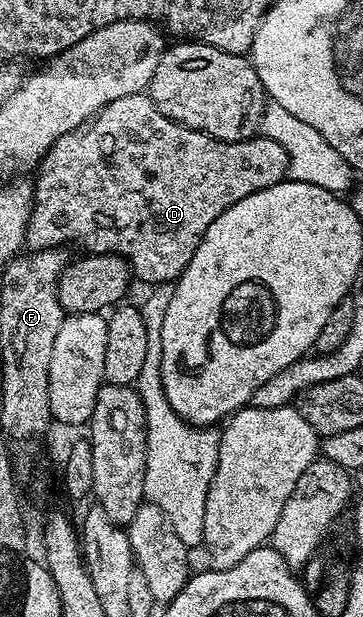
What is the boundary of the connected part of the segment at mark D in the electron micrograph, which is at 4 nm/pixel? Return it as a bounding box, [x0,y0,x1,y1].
[25,92,290,286]

